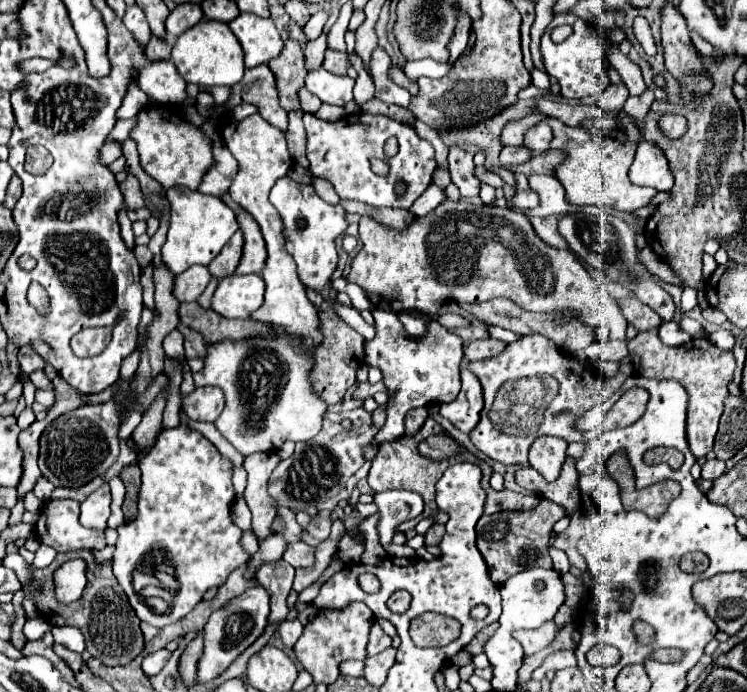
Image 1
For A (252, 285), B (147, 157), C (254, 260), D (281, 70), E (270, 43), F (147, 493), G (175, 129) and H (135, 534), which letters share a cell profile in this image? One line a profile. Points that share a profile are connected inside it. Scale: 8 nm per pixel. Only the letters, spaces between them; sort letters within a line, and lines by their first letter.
A
B G
C
D
E
F H

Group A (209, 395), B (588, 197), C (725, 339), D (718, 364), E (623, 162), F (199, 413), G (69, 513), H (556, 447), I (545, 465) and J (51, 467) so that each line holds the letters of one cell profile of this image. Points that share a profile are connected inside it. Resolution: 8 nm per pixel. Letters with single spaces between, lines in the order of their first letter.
A F
B E
C
D
G
H I
J

